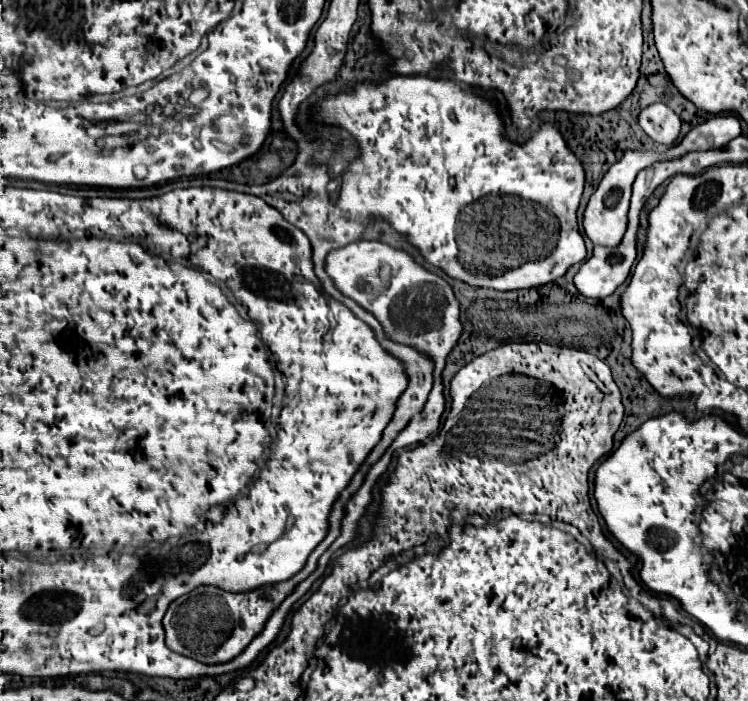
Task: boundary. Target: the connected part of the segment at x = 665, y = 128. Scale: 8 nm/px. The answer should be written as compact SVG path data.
M666 103L644 107L638 113L638 123L650 139L662 145L672 145L680 135L680 117Z

